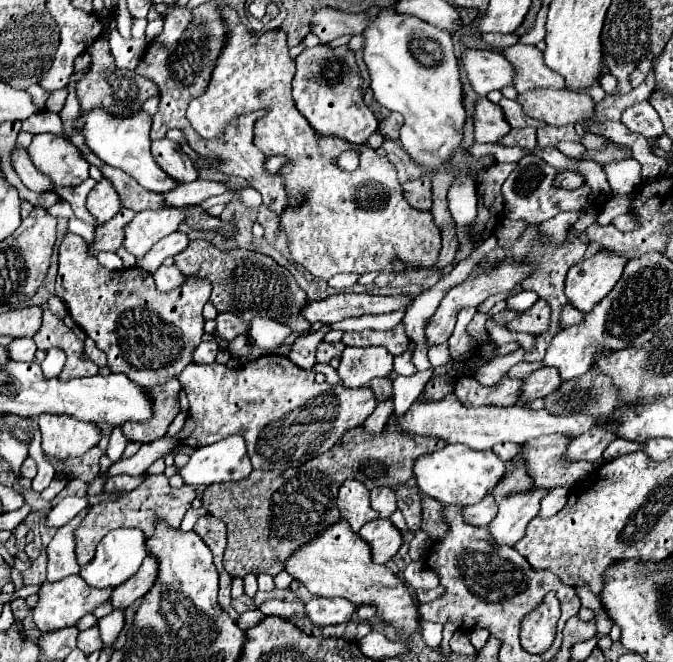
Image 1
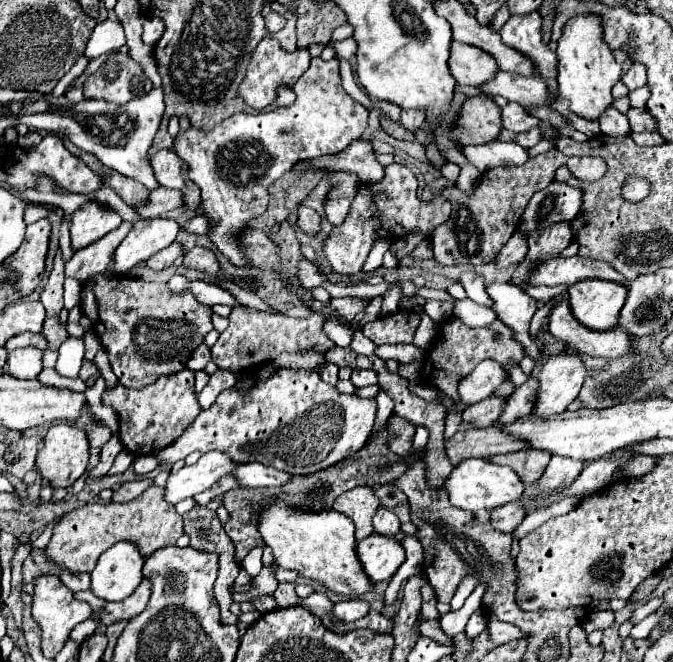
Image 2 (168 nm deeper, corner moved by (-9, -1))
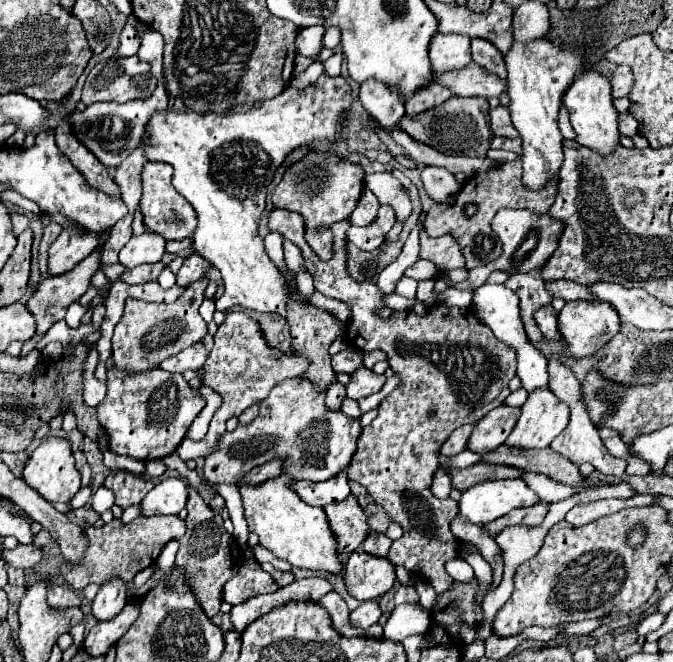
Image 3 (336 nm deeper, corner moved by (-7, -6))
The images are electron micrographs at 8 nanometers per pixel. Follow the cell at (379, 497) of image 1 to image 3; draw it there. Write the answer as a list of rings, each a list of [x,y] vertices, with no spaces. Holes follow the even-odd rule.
[[[371,533],[371,535],[367,535],[365,543],[361,545],[361,551],[369,553],[373,557],[387,557],[389,547],[391,547],[391,539],[387,535],[383,535],[383,533],[379,533],[379,535]]]

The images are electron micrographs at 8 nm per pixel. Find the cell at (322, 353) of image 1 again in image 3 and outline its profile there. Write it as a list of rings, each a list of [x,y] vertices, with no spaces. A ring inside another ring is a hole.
[[[347,347],[345,351],[339,351],[337,355],[333,355],[333,371],[335,373],[353,373],[355,369],[359,369],[363,351],[357,351],[357,347]]]

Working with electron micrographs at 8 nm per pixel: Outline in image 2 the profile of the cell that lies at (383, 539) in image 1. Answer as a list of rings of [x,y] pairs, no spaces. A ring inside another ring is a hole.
[[[371,534],[369,538],[361,540],[357,544],[357,554],[371,582],[391,578],[405,560],[401,542],[395,542],[395,538],[387,538],[383,534]]]

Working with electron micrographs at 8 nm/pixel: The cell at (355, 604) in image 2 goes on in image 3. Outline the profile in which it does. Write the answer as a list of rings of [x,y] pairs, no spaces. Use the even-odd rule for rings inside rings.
[[[365,601],[349,615],[351,625],[361,627],[361,629],[369,629],[371,625],[379,621],[379,617],[381,617],[381,607],[377,601]]]

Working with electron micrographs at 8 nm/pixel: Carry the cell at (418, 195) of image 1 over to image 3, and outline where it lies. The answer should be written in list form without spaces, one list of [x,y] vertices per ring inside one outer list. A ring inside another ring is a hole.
[[[511,161],[511,163],[491,167],[489,171],[467,179],[465,187],[459,191],[457,199],[447,209],[433,205],[431,211],[427,213],[425,231],[431,237],[451,235],[457,241],[457,245],[461,247],[461,253],[467,261],[467,269],[487,265],[501,255],[501,241],[491,231],[491,219],[495,217],[497,209],[503,209],[503,207],[529,209],[535,215],[545,215],[555,201],[557,183],[559,183],[559,179],[551,181],[543,191],[527,191],[521,185],[521,163],[519,161]]]

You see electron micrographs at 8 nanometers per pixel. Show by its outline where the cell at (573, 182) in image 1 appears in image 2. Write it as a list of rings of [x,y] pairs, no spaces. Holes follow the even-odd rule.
[[[553,182],[551,186],[539,190],[529,200],[521,216],[521,232],[529,234],[535,228],[545,228],[555,222],[571,222],[583,204],[583,190],[567,186],[563,182]]]

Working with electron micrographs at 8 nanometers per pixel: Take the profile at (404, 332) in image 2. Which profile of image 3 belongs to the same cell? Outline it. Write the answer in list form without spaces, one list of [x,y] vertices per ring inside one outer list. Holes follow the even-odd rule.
[[[273,209],[267,221],[269,231],[275,231],[283,237],[287,237],[291,243],[295,243],[301,249],[301,255],[305,259],[307,271],[315,279],[315,289],[327,297],[341,299],[351,307],[351,317],[347,321],[347,339],[349,335],[353,337],[355,347],[363,347],[363,351],[383,351],[387,353],[387,361],[391,371],[399,377],[399,385],[381,401],[379,405],[379,415],[373,419],[371,425],[361,429],[361,437],[357,439],[357,451],[351,459],[351,465],[347,467],[347,477],[351,481],[361,483],[367,493],[385,509],[391,521],[399,523],[403,527],[403,537],[393,541],[389,549],[389,561],[393,565],[401,563],[405,569],[411,569],[411,573],[421,573],[437,593],[443,593],[451,587],[451,577],[445,571],[445,563],[449,559],[463,559],[463,551],[459,547],[459,541],[449,529],[451,519],[457,515],[457,503],[453,499],[441,501],[431,493],[431,481],[435,471],[439,469],[439,449],[445,443],[445,439],[455,431],[457,427],[465,423],[477,423],[483,419],[491,409],[499,407],[505,397],[511,393],[509,391],[509,381],[515,377],[517,369],[517,359],[515,353],[511,351],[509,345],[501,343],[485,323],[481,323],[471,309],[459,309],[459,307],[447,307],[443,303],[435,303],[427,309],[425,315],[415,315],[411,309],[405,311],[393,311],[387,319],[379,317],[377,311],[383,309],[381,289],[375,283],[357,283],[351,279],[347,273],[347,229],[351,223],[339,221],[333,227],[335,235],[335,253],[333,259],[323,263],[307,245],[305,241],[305,223],[301,215],[289,213],[283,209]]]

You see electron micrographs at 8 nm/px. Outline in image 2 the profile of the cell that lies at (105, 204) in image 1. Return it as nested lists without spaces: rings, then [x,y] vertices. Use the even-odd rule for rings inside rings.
[[[91,200],[73,212],[71,218],[71,244],[75,250],[99,240],[107,232],[119,228],[121,216],[113,210],[107,210],[101,202]]]

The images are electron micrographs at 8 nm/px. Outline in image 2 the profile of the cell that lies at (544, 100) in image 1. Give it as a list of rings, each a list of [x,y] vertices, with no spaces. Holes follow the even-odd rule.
[[[499,72],[495,80],[481,86],[481,90],[487,96],[505,96],[509,102],[517,102],[523,108],[533,106],[549,106],[553,102],[553,96],[547,92],[547,86],[543,78],[539,76],[517,76],[509,72]]]

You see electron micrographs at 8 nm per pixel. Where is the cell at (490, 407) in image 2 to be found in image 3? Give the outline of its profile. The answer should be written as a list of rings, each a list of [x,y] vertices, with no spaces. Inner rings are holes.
[[[463,425],[463,427],[459,427],[457,431],[453,431],[453,433],[449,435],[449,439],[443,443],[443,447],[441,447],[439,453],[441,453],[441,455],[457,455],[457,453],[465,451],[465,445],[467,445],[467,439],[469,439],[473,427],[475,427],[475,425]]]

